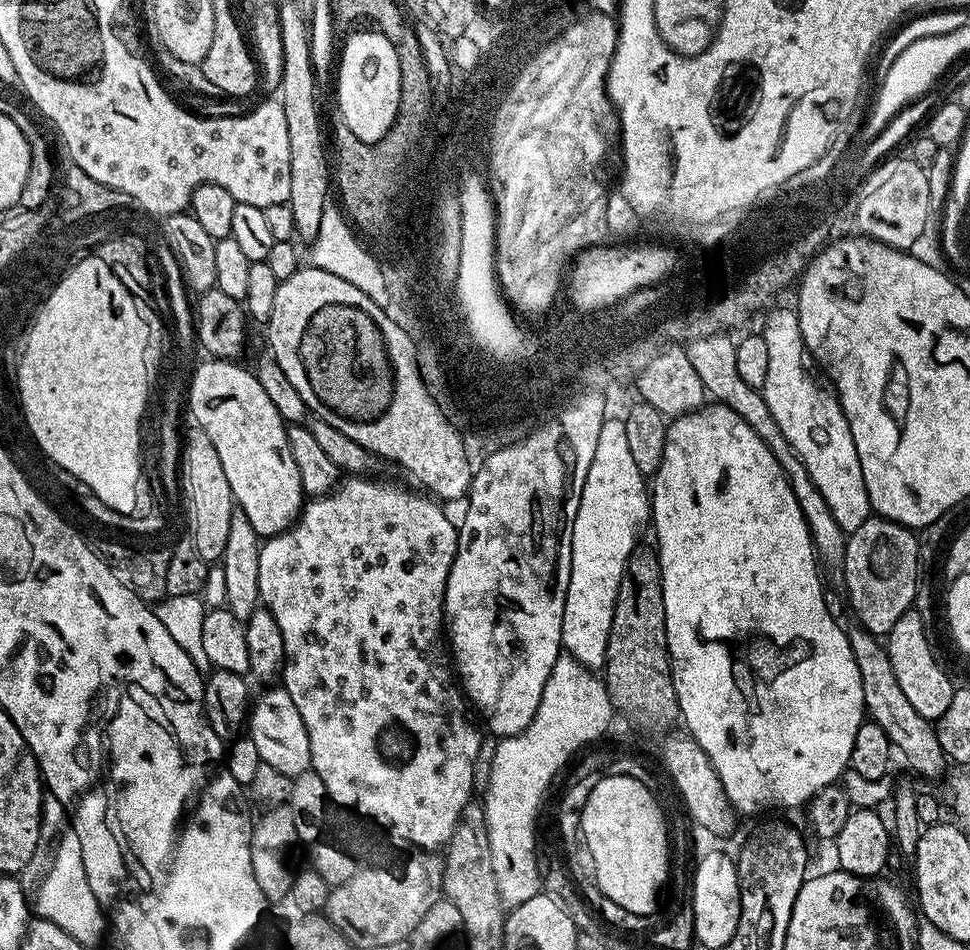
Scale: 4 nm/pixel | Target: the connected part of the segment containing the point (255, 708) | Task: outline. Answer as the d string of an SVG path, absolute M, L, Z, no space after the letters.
M268 686L260 697L255 697L250 708L250 736L258 746L261 761L274 770L282 770L282 774L293 778L301 776L312 767L310 754L310 734L306 734L306 722L302 722L302 714L298 714L298 706L294 706L294 698L282 686Z

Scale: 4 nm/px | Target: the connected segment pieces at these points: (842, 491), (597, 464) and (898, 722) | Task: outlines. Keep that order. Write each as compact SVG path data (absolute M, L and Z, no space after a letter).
M795 307L774 309L764 320L762 335L770 354L768 377L762 389L766 406L770 406L774 422L778 422L778 430L786 434L786 442L790 442L798 458L802 458L814 486L818 486L822 498L826 498L830 514L834 514L844 533L851 534L858 530L858 526L862 526L862 522L870 519L872 504L866 494L866 482L862 478L858 450L840 408L840 401L835 395L828 393L827 396L812 381L811 374L800 368L800 352L802 356L804 339Z
M605 419L598 434L598 446L594 449L594 462L590 462L590 470L582 486L578 514L574 518L570 586L566 590L562 638L559 641L567 655L573 656L580 664L585 664L587 668L593 670L603 669L610 622L614 618L614 606L618 598L618 586L622 582L622 574L630 554L638 547L636 535L650 516L650 508L636 508L636 476L639 472L628 449L623 419Z
M849 627L847 633L850 650L858 662L858 670L862 678L862 698L871 723L882 726L882 730L886 730L895 751L899 755L901 752L908 759L908 764L914 771L922 776L943 777L950 761L944 755L942 746L938 746L933 721L922 718L922 714L918 714L918 710L910 706L902 686L898 686L898 678L894 674L894 666L888 657L887 647L877 637L871 636L865 628Z

